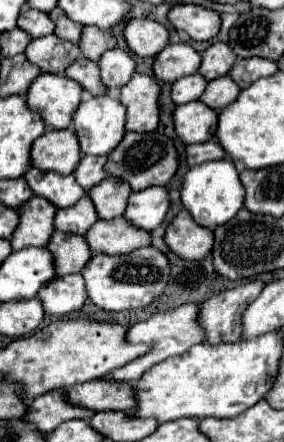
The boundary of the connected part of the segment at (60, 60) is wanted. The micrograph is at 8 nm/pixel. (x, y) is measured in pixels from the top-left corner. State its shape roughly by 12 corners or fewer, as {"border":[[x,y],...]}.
{"border":[[54,34],[32,40],[28,62],[62,74],[76,60],[76,44]]}

